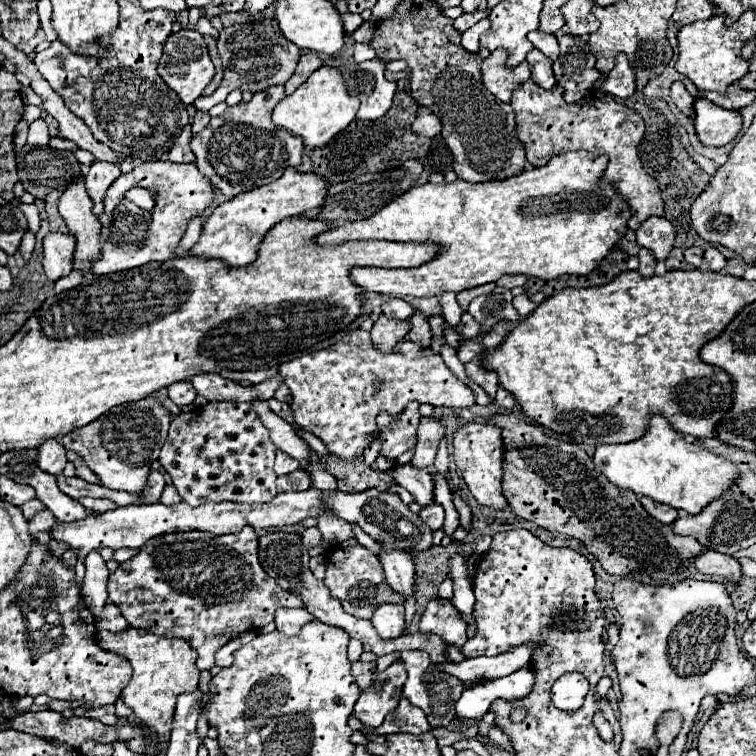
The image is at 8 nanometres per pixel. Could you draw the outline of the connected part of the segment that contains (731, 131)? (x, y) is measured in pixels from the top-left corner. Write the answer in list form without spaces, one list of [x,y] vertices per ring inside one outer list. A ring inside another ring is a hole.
[[[699,97],[695,101],[695,113],[697,113],[695,131],[703,145],[709,147],[727,145],[741,131],[743,119],[739,111],[723,109],[705,97]]]

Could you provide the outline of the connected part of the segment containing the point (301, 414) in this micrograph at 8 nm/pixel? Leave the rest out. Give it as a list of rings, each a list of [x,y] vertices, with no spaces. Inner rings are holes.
[[[357,329],[329,349],[321,349],[317,353],[305,353],[299,359],[283,363],[279,367],[279,373],[285,377],[285,385],[291,389],[291,395],[293,395],[291,409],[295,413],[295,423],[311,431],[315,437],[319,437],[325,443],[329,453],[341,459],[349,459],[349,457],[357,457],[357,453],[363,453],[363,449],[379,435],[375,417],[383,409],[395,417],[403,411],[403,407],[409,401],[429,403],[433,407],[441,407],[441,405],[471,407],[475,405],[473,389],[469,389],[467,383],[457,379],[457,375],[445,365],[441,353],[433,353],[429,347],[417,345],[411,341],[399,343],[397,349],[399,351],[393,351],[393,353],[381,353],[373,349],[369,331]],[[375,379],[383,381],[381,389],[375,389]]]

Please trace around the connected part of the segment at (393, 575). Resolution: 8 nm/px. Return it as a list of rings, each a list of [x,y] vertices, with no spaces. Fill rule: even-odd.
[[[381,545],[383,553],[379,555],[381,565],[387,575],[387,583],[393,591],[401,593],[405,599],[415,595],[415,565],[409,553],[389,551]]]

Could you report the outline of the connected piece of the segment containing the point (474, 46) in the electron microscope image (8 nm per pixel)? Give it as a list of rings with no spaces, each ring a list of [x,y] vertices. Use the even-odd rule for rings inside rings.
[[[483,19],[483,21],[479,21],[477,25],[473,25],[471,29],[467,29],[467,31],[463,33],[463,47],[465,47],[467,51],[471,51],[471,53],[477,53],[477,51],[479,51],[479,35],[485,33],[489,27],[491,27],[489,19]]]

